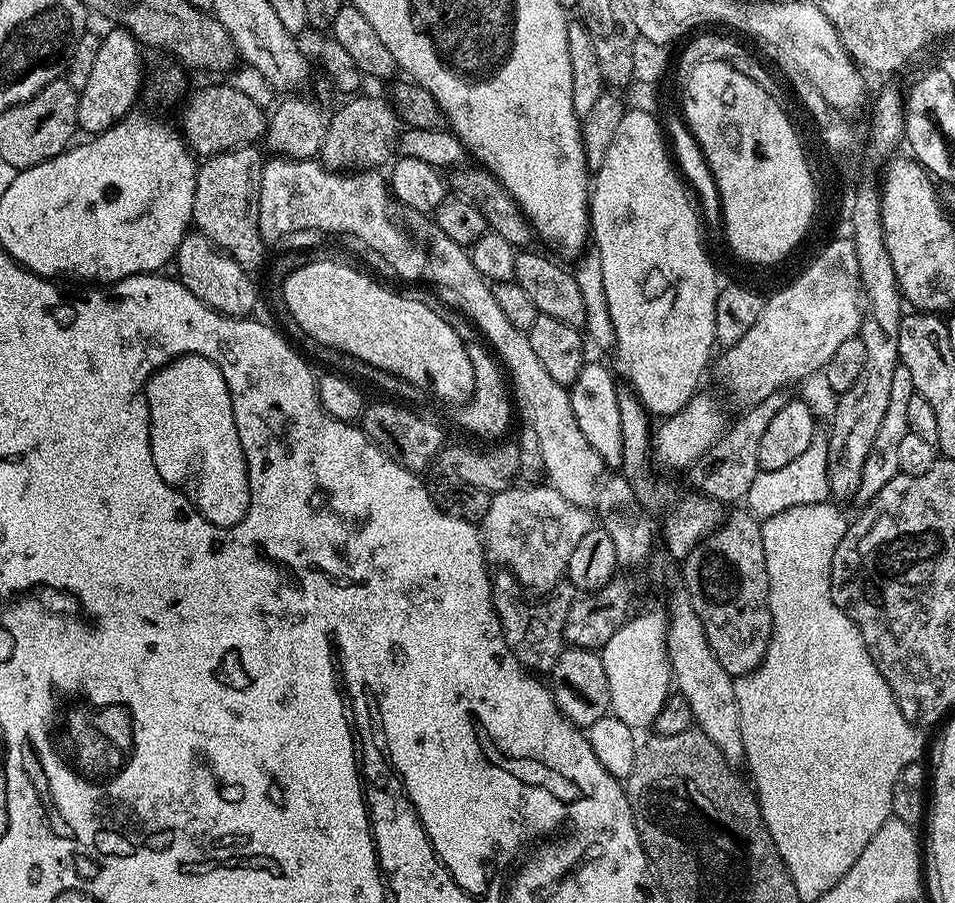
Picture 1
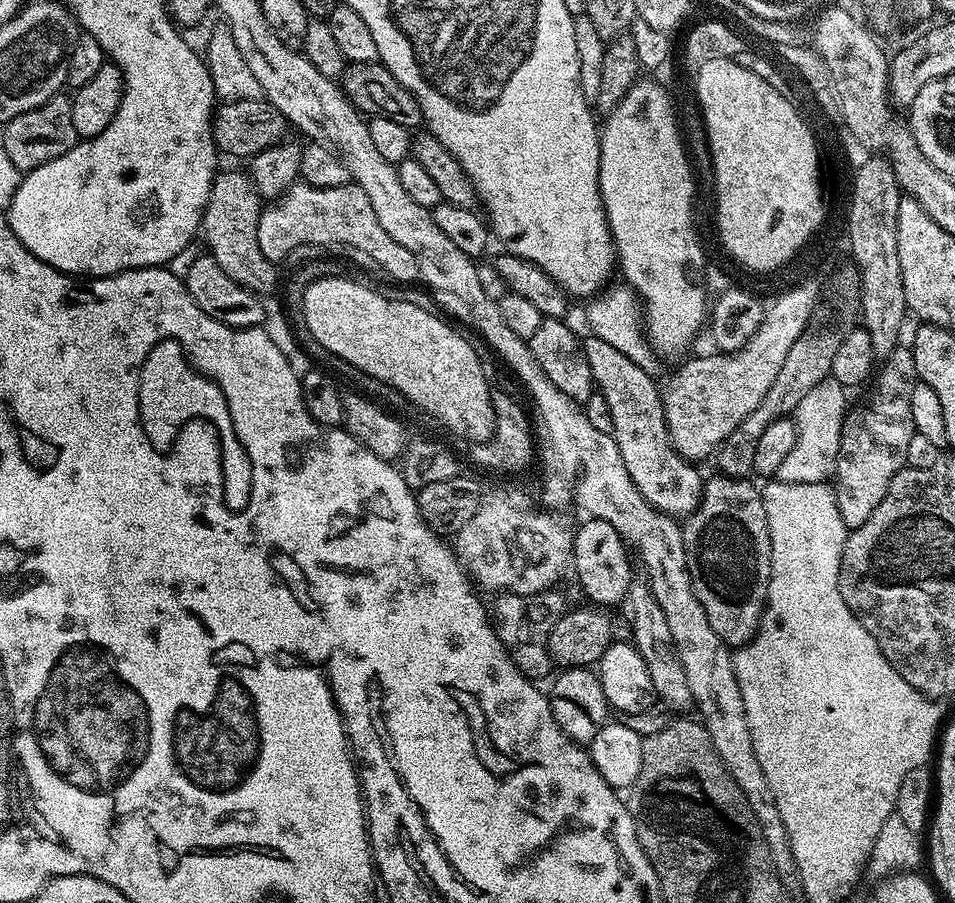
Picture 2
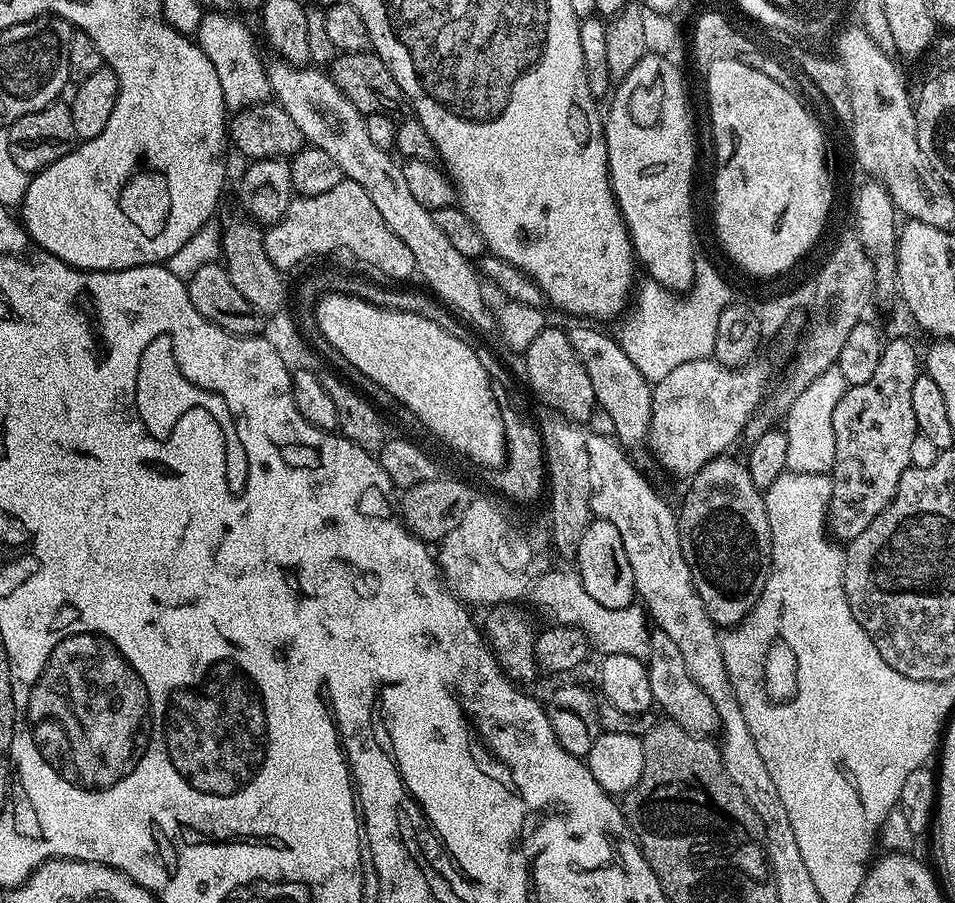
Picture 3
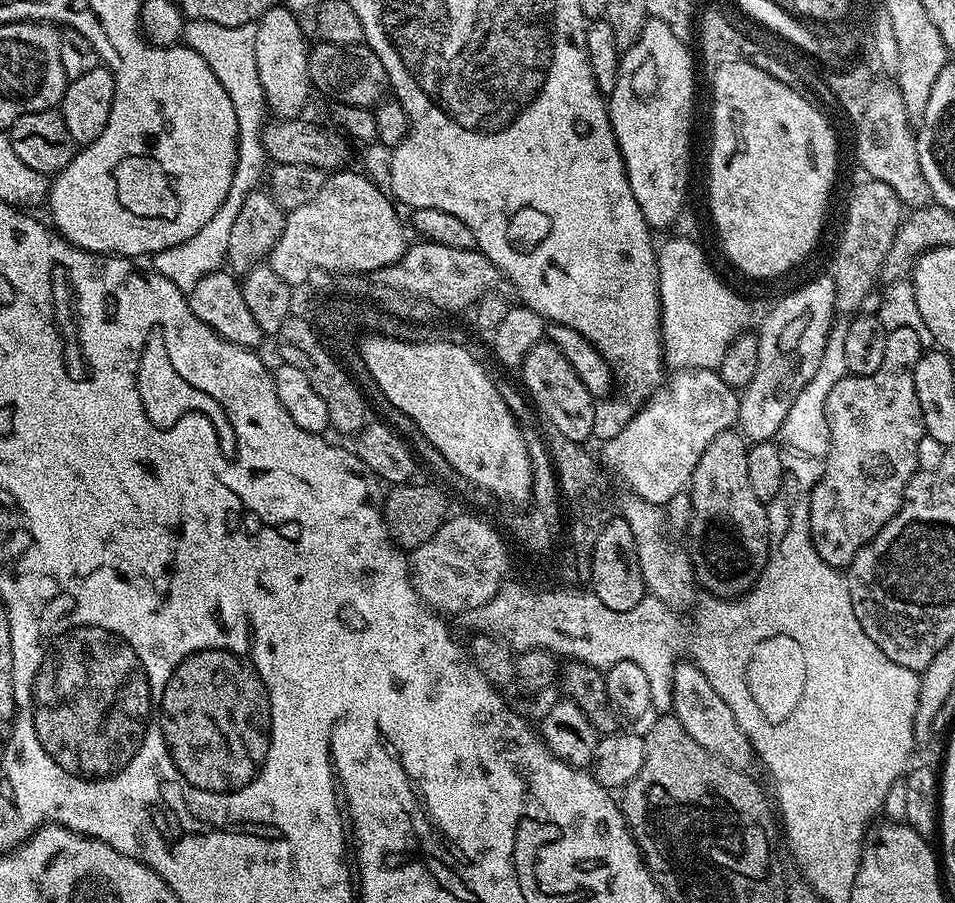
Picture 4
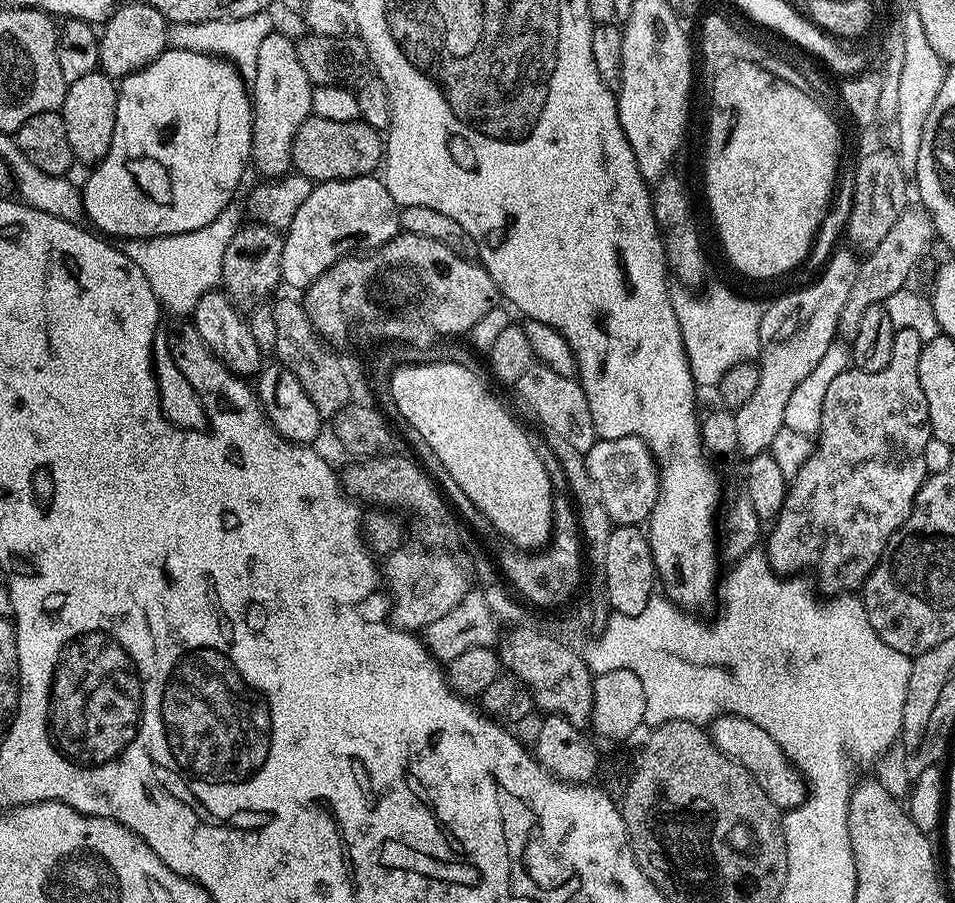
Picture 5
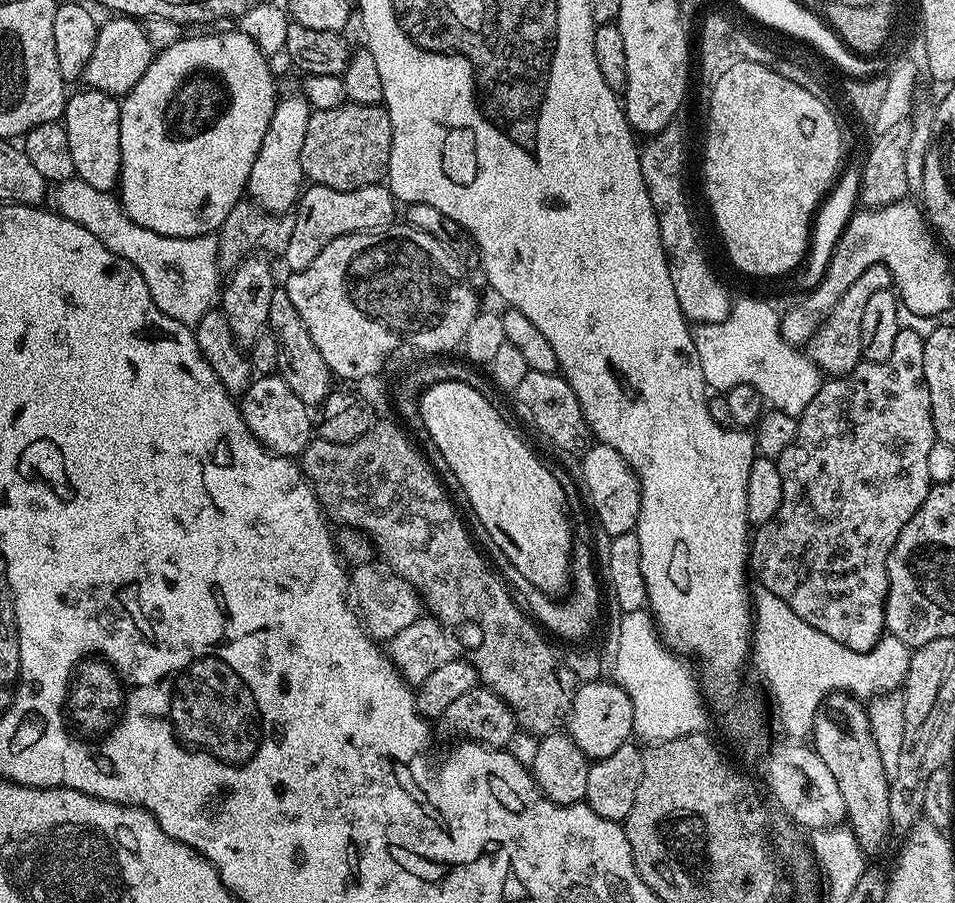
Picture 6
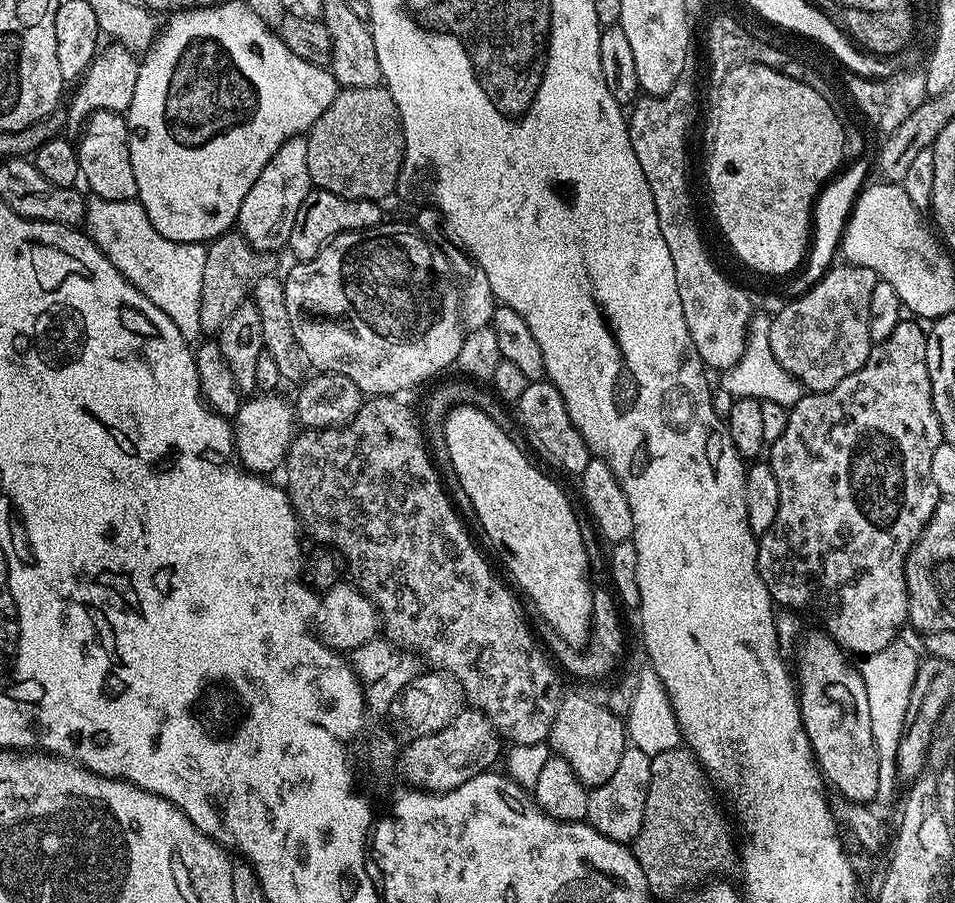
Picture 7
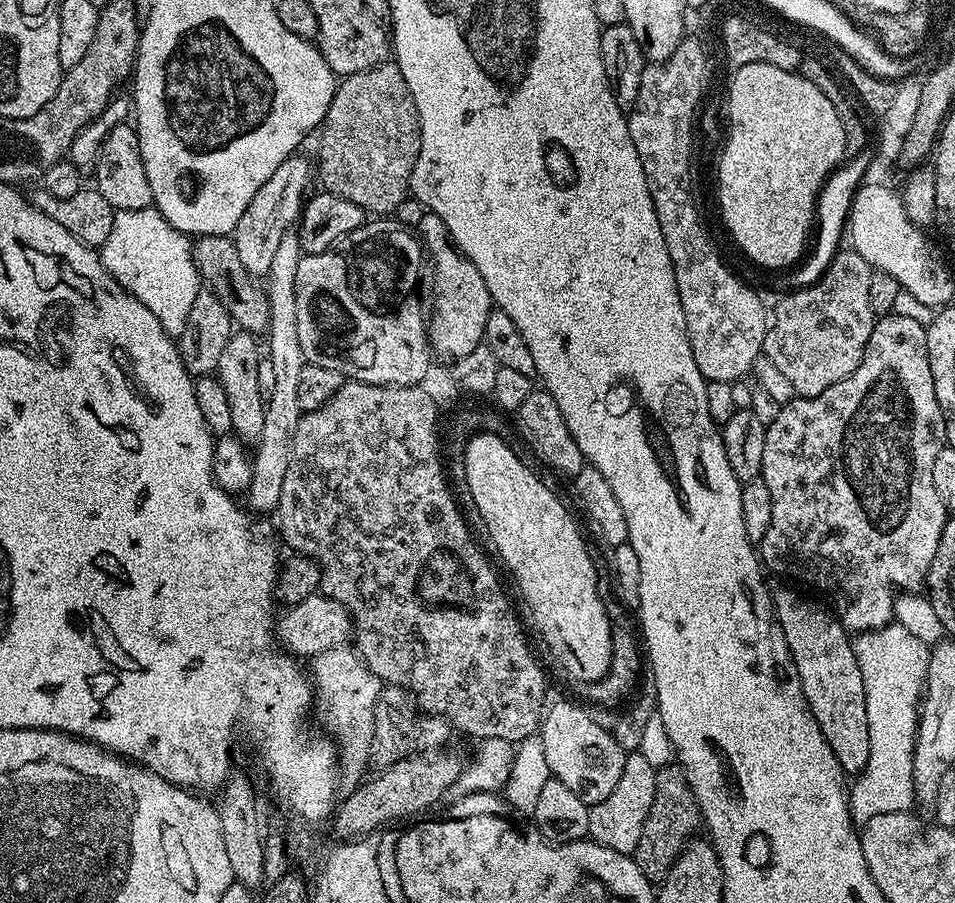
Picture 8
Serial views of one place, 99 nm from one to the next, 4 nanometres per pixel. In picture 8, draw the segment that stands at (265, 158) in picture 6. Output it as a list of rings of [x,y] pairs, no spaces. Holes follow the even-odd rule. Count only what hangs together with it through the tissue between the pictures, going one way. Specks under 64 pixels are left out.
[[[294,154],[270,174],[262,190],[250,198],[250,206],[238,218],[238,226],[232,231],[232,241],[236,244],[238,258],[242,258],[242,266],[254,278],[267,277],[274,253],[282,242],[297,225],[306,202],[304,191],[308,188],[308,175],[313,175],[314,168],[308,165],[308,160],[301,154]]]

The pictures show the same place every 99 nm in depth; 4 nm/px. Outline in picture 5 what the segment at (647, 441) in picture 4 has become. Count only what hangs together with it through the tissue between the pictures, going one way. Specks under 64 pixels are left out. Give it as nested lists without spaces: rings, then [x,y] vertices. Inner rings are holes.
[[[623,436],[622,438],[610,438],[609,440],[597,439],[594,446],[586,453],[586,466],[589,468],[590,477],[598,484],[599,493],[602,494],[602,503],[606,506],[606,513],[613,525],[635,524],[643,525],[648,515],[654,510],[654,502],[658,498],[660,489],[660,470],[652,451],[648,449],[648,443],[636,436]]]

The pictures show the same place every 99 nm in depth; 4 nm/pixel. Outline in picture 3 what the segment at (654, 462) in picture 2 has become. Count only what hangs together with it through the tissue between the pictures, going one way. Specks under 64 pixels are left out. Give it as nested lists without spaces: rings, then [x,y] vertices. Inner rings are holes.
[[[588,322],[573,324],[576,325],[567,329],[570,346],[574,346],[582,366],[586,366],[586,374],[590,374],[590,383],[594,386],[594,398],[599,411],[610,414],[610,422],[614,422],[615,439],[625,450],[633,450],[639,444],[643,445],[647,441],[652,421],[653,385],[641,374],[638,366],[630,362],[626,350],[622,350],[615,335],[607,336],[600,329],[603,327],[593,326]]]

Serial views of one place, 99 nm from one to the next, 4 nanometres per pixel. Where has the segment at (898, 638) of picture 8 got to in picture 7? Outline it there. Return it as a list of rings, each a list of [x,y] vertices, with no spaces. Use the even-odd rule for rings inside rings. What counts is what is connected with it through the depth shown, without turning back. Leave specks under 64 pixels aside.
[[[897,642],[870,654],[859,661],[862,682],[866,682],[866,698],[870,702],[870,730],[874,734],[874,746],[878,750],[878,794],[876,800],[888,800],[896,792],[898,779],[896,759],[899,754],[899,739],[902,738],[903,723],[910,703],[910,692],[914,687],[915,675],[922,659],[921,653],[908,644]]]

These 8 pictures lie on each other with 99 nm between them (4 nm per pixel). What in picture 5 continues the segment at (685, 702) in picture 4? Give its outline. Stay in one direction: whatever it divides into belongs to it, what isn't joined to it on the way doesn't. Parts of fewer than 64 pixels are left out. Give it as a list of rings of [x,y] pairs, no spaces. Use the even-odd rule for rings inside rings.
[[[721,714],[711,721],[710,735],[718,750],[722,750],[732,760],[737,760],[745,770],[766,790],[771,800],[777,801],[781,809],[796,808],[804,801],[806,784],[799,771],[793,768],[788,760],[788,755],[762,730],[762,726],[754,726],[741,716]]]

